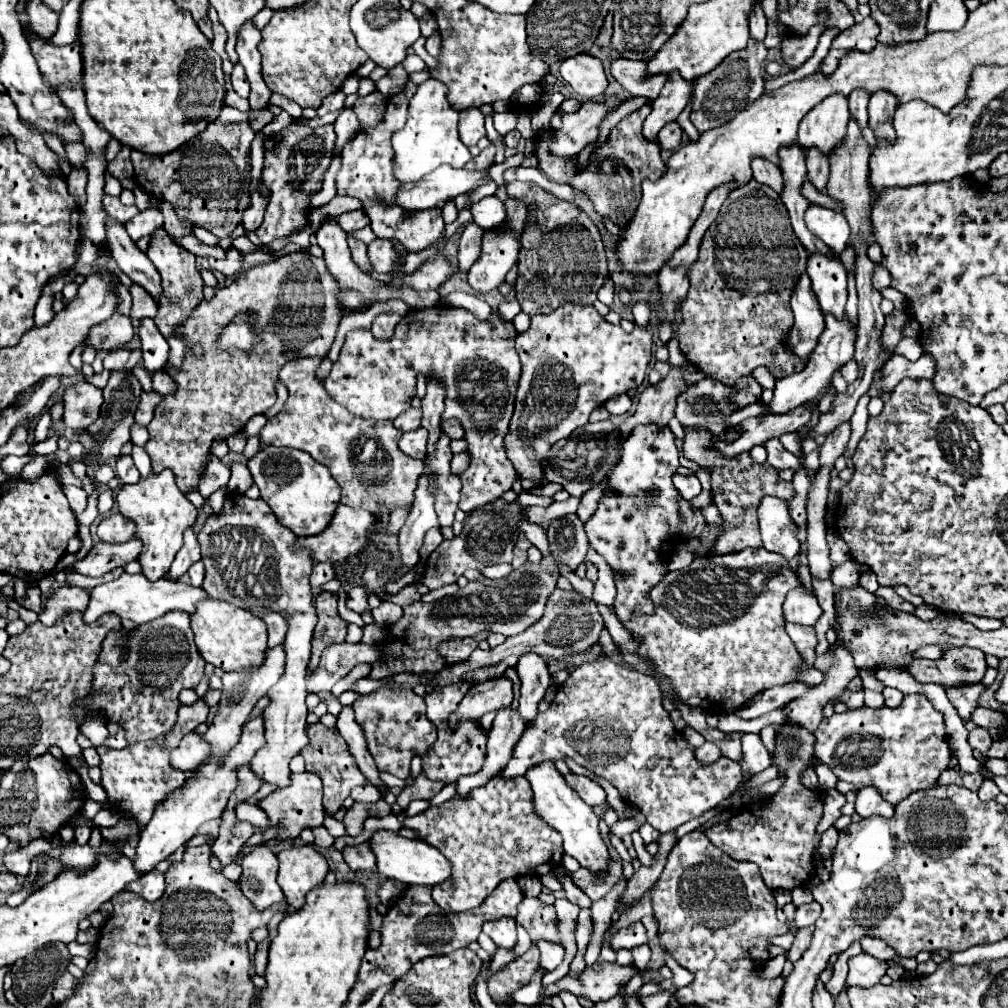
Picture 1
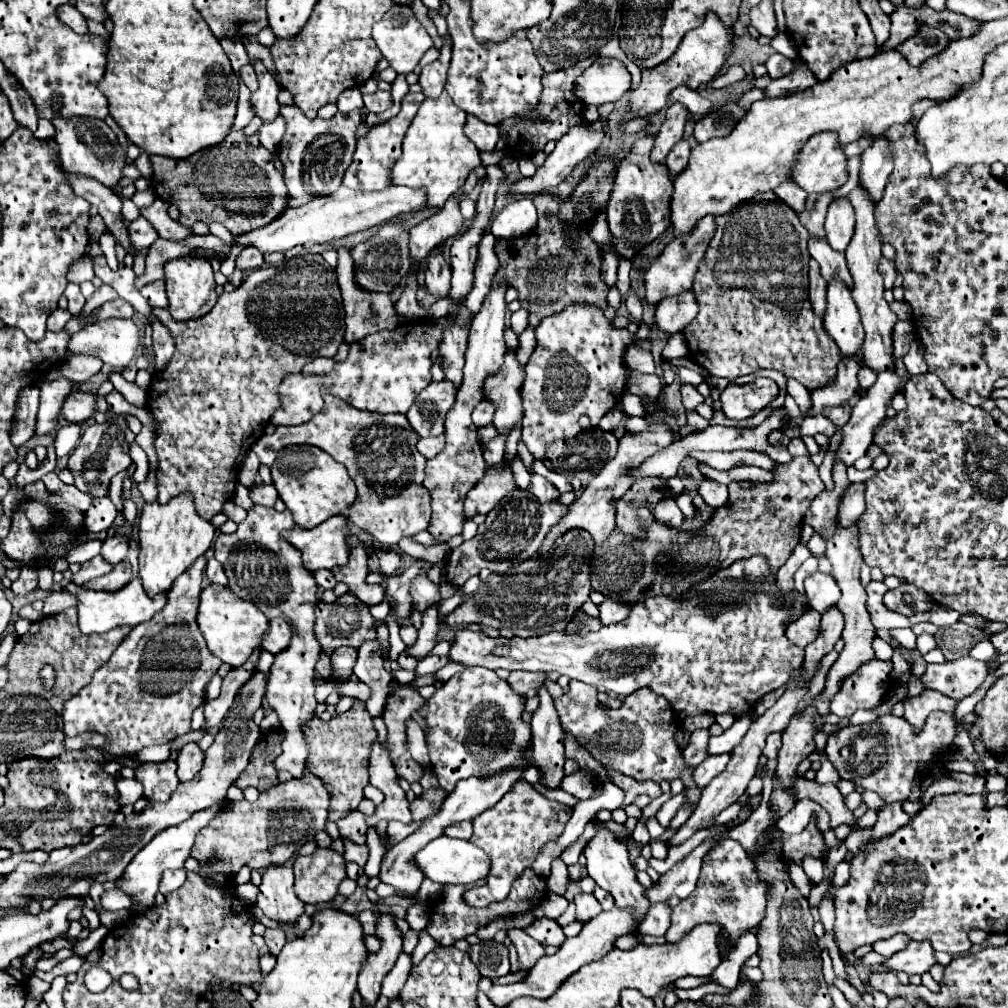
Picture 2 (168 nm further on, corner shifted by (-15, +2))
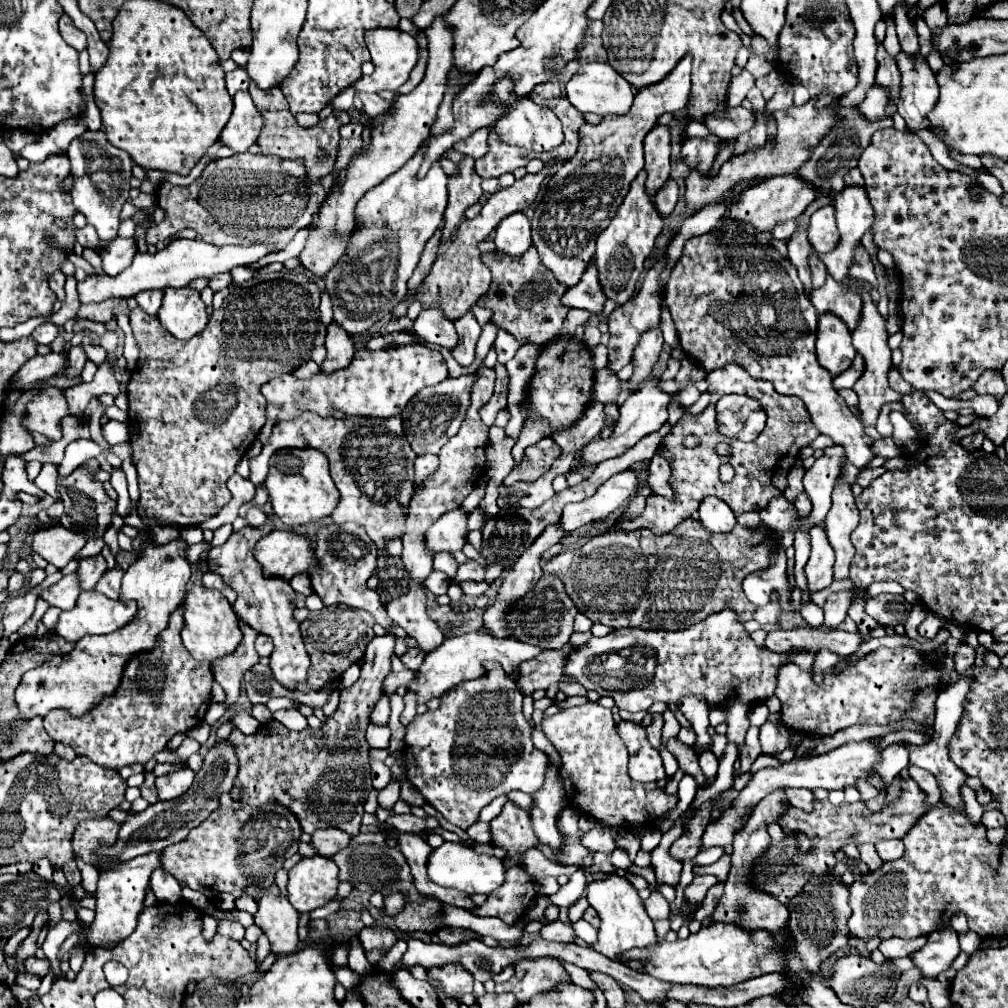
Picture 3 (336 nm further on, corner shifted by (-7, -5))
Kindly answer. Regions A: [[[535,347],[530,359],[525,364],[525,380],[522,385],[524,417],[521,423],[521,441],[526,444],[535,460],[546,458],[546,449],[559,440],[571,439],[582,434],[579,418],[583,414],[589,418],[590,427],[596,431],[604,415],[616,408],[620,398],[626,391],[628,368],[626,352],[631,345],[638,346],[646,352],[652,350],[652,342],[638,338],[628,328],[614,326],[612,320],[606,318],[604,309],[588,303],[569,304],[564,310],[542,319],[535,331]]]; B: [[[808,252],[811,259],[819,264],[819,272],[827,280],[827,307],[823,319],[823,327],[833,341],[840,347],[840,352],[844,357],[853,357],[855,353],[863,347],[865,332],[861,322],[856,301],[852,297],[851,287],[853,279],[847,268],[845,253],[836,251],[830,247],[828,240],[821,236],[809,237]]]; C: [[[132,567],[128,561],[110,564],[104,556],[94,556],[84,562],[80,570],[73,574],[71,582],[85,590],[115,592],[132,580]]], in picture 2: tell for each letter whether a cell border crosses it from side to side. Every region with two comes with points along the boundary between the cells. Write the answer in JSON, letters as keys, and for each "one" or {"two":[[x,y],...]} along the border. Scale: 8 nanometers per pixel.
{"A":"one","B":{"two":[[827,280],[839,278],[849,288]]},"C":{"two":[[114,565],[108,573],[94,577],[81,586]]}}

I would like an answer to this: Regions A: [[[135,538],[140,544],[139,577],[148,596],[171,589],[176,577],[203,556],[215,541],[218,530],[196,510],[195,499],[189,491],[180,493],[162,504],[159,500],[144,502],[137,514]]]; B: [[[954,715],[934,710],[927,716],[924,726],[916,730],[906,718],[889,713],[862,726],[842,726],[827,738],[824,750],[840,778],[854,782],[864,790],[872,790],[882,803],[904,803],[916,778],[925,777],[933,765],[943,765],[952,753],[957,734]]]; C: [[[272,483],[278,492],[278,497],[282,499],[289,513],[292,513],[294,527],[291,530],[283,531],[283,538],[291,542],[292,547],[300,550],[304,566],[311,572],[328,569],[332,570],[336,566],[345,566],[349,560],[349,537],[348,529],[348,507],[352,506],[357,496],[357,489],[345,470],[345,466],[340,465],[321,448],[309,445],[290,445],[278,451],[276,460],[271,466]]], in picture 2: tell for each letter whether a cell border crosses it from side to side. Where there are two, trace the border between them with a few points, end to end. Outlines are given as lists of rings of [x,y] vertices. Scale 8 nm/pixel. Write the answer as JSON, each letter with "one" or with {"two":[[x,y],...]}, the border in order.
{"A":"one","B":"one","C":{"two":[[345,514],[338,513],[332,515],[325,521],[310,528],[295,525]]}}

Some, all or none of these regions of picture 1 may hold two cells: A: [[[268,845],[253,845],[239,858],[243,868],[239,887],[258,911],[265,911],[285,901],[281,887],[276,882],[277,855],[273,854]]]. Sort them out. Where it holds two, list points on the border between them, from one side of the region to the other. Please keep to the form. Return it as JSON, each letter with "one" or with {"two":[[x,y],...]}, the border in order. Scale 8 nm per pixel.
{"A":"one"}

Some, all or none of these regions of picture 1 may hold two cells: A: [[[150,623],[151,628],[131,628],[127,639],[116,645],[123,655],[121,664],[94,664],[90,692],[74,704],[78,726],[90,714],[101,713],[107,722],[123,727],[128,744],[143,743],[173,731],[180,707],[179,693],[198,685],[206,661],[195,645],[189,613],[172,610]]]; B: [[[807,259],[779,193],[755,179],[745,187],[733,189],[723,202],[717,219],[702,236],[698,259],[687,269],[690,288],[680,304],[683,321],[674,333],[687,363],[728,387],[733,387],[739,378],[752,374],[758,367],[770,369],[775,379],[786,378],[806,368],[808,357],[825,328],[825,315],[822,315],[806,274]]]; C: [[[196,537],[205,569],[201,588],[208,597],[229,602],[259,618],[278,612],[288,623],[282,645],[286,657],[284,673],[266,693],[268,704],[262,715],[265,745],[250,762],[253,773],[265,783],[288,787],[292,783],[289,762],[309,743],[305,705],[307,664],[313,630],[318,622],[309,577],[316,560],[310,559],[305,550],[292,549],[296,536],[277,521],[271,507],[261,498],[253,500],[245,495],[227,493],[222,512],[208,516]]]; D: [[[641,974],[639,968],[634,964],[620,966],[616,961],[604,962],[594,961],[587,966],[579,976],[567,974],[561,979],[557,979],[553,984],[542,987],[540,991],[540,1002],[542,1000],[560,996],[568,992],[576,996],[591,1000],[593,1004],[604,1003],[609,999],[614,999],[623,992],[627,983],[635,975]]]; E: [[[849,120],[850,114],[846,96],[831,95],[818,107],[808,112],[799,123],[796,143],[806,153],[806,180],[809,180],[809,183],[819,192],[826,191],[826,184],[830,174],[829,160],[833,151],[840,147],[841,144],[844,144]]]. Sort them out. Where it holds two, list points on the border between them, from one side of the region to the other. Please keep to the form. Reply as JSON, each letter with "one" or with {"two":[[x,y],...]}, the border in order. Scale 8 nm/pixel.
{"A":"one","B":{"two":[[805,272],[796,281],[789,298],[793,322],[785,342],[797,355],[807,357]]},"C":"one","D":"one","E":{"two":[[807,153],[814,147],[829,157]]}}

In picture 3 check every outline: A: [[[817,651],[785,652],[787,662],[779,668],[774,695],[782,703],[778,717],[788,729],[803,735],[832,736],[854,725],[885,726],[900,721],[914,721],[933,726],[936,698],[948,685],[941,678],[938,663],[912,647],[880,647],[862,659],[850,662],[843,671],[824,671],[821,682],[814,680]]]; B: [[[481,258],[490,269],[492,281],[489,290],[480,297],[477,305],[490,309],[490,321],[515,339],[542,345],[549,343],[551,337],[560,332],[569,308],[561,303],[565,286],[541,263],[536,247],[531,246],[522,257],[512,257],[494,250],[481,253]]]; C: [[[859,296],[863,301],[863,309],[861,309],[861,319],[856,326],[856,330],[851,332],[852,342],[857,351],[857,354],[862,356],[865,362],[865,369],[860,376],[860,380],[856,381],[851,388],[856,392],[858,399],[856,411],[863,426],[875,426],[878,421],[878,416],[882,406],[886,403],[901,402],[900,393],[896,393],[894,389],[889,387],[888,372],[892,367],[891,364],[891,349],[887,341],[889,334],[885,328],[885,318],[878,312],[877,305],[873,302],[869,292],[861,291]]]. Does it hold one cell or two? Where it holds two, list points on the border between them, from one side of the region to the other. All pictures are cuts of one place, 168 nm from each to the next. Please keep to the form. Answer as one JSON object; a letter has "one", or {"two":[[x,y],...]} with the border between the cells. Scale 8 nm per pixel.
{"A":"one","B":"one","C":"one"}

